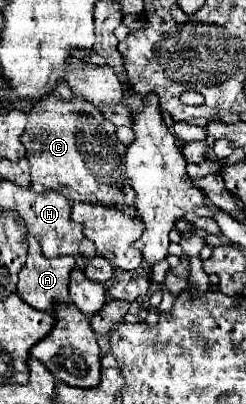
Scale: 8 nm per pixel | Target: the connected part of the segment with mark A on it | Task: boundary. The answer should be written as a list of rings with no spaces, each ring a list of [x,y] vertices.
[[[28,234],[28,260],[26,266],[22,268],[22,272],[18,274],[18,294],[20,298],[40,310],[40,312],[54,312],[56,304],[68,302],[68,280],[70,280],[70,272],[74,268],[74,258],[72,256],[60,256],[60,258],[46,258],[40,252],[40,244],[36,244],[36,240]]]

